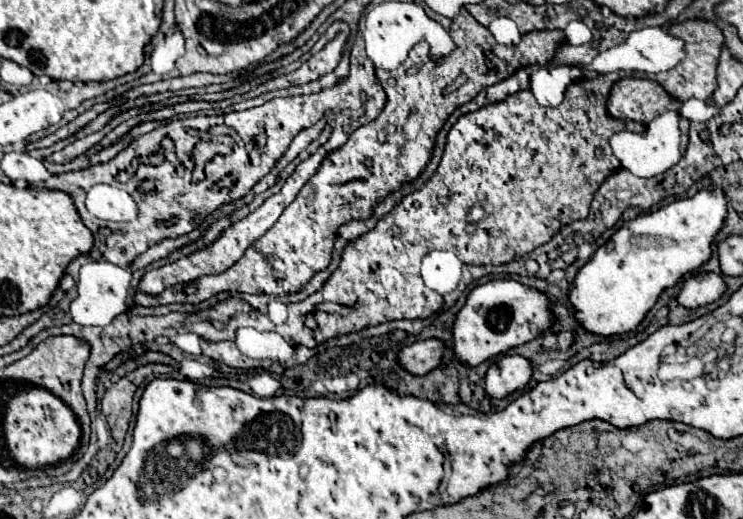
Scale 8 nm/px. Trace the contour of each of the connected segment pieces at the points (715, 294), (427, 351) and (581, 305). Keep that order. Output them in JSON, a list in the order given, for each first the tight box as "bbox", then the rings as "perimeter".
[{"bbox":[677,274,725,308],"perimeter":[[[697,274],[685,280],[681,292],[677,294],[677,302],[685,308],[699,308],[719,300],[723,292],[725,284],[719,274]]]},{"bbox":[397,340,445,376],"perimeter":[[[421,340],[413,342],[399,350],[397,362],[413,376],[423,376],[439,366],[441,356],[445,352],[445,344],[439,340]]]},{"bbox":[569,190,727,336],"perimeter":[[[701,190],[693,198],[671,202],[669,206],[653,214],[643,214],[635,218],[631,222],[631,228],[621,228],[615,234],[615,240],[599,246],[591,260],[587,260],[587,264],[577,272],[569,292],[575,320],[581,324],[583,330],[595,336],[617,336],[635,330],[645,318],[645,314],[655,306],[659,294],[665,288],[675,286],[687,272],[699,268],[711,258],[711,240],[721,230],[725,216],[727,204],[723,192],[717,190],[717,194],[711,194],[709,190]]]}]

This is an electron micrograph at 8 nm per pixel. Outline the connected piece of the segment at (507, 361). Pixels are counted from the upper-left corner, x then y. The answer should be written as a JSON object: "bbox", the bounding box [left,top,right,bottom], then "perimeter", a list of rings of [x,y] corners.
{"bbox":[485,356,531,398],"perimeter":[[[503,356],[485,374],[485,392],[495,398],[507,398],[515,390],[521,390],[531,380],[531,362],[523,356]]]}

